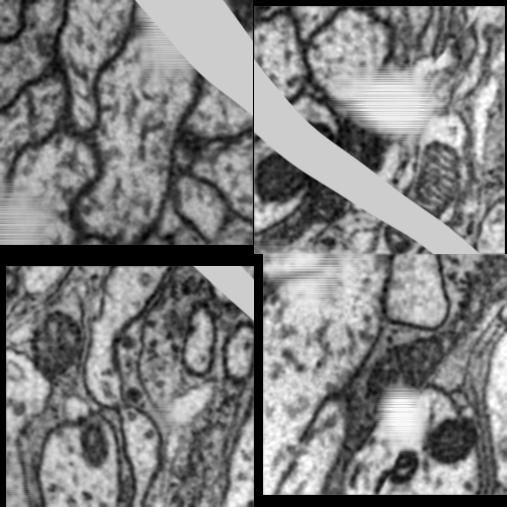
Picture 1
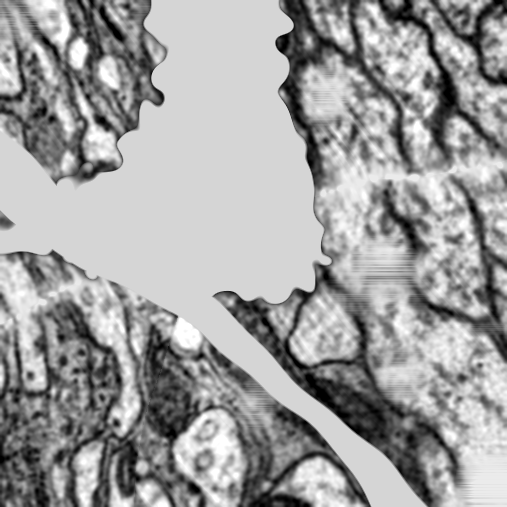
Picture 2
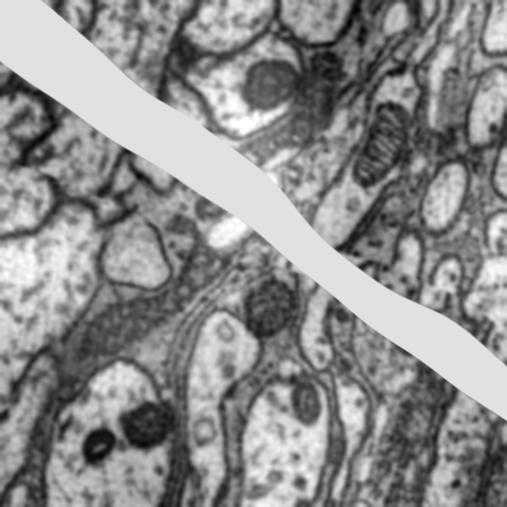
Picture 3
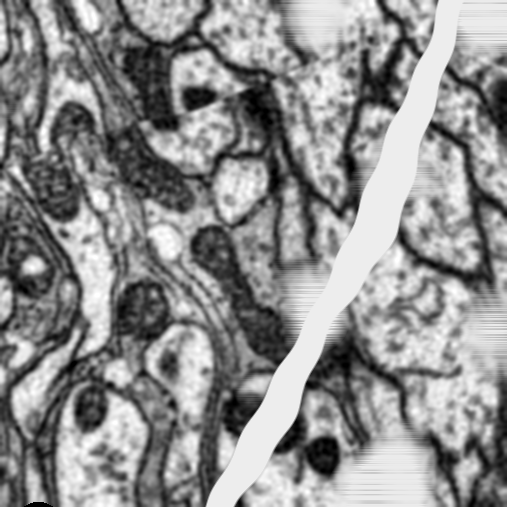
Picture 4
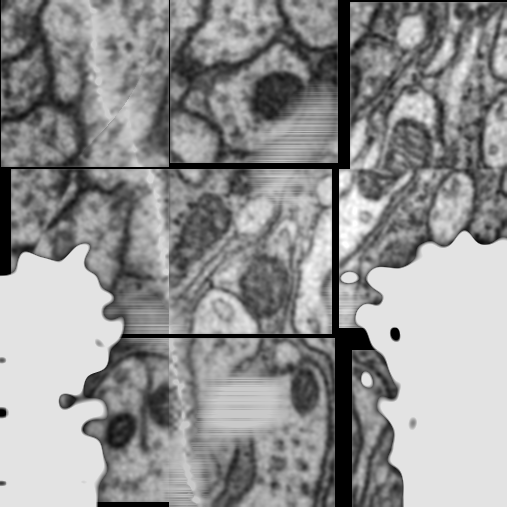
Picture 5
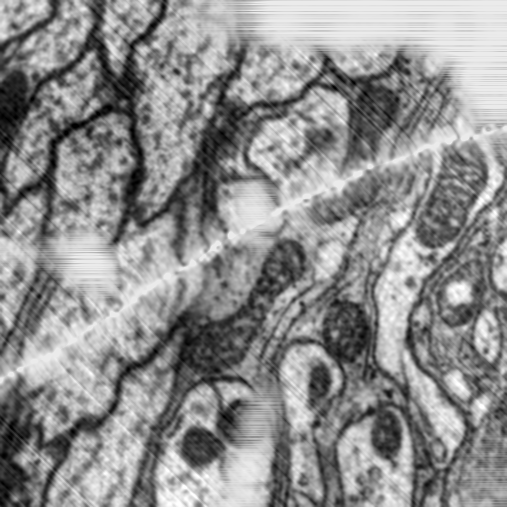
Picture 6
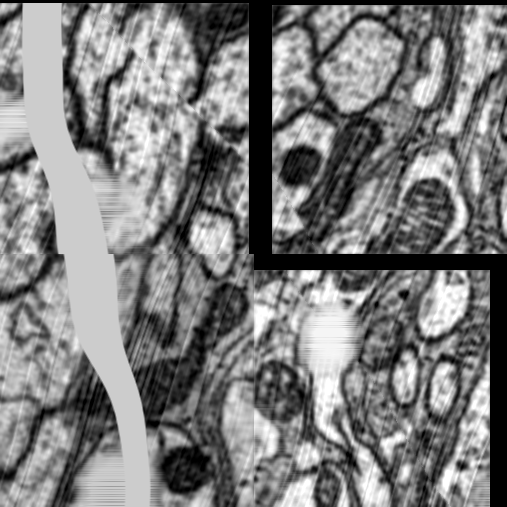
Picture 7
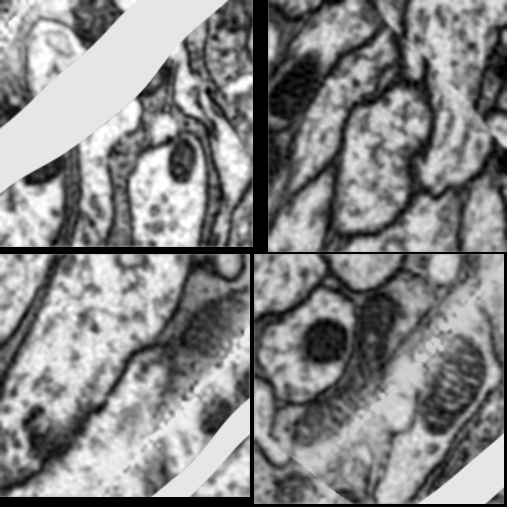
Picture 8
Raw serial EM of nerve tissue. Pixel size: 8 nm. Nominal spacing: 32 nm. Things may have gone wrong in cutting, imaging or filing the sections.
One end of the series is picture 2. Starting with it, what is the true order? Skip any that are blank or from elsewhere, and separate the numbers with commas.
2, 3, 1, 5, 8, 7, 4, 6

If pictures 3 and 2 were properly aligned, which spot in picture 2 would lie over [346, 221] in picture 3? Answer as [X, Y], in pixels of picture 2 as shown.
[94, 319]

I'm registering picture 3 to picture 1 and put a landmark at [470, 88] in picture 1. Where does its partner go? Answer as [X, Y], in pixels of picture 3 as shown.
[427, 52]

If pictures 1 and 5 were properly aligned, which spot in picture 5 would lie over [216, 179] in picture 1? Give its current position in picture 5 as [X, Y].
[209, 111]

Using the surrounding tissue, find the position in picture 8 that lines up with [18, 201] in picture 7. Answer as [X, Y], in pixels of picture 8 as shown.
[382, 132]

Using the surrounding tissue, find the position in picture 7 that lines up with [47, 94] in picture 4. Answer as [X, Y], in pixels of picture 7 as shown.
[461, 173]

